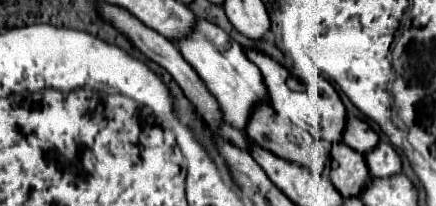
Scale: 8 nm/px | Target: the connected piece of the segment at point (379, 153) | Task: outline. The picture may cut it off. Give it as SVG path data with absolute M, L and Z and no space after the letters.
M380 141L370 153L364 153L364 159L370 169L370 175L376 177L390 177L394 173L400 173L402 167L402 161L394 147L390 147L390 143L384 141Z

